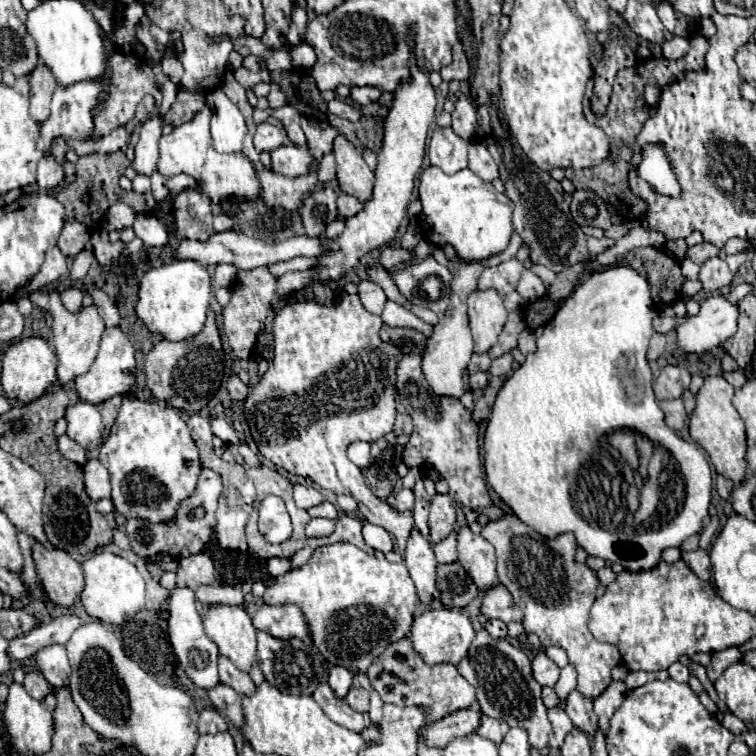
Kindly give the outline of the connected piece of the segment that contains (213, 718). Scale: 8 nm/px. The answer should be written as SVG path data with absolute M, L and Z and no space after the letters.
M204 709L200 713L200 721L198 721L200 733L220 733L226 729L228 729L228 723L216 709Z

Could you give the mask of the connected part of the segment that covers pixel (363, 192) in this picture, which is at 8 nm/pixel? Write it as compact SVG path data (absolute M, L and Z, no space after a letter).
M342 135L334 139L332 151L336 157L336 173L338 173L340 189L356 197L360 203L368 201L372 197L374 173L364 163L362 153L352 143L348 143Z

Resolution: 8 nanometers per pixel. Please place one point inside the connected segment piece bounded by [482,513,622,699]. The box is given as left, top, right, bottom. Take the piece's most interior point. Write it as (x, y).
(555, 592)

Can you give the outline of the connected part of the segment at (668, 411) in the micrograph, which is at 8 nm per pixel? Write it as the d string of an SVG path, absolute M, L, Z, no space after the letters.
M682 399L662 401L660 409L664 411L664 421L668 423L668 427L672 427L674 431L680 431L684 427L684 423L686 423L686 411L684 411Z

